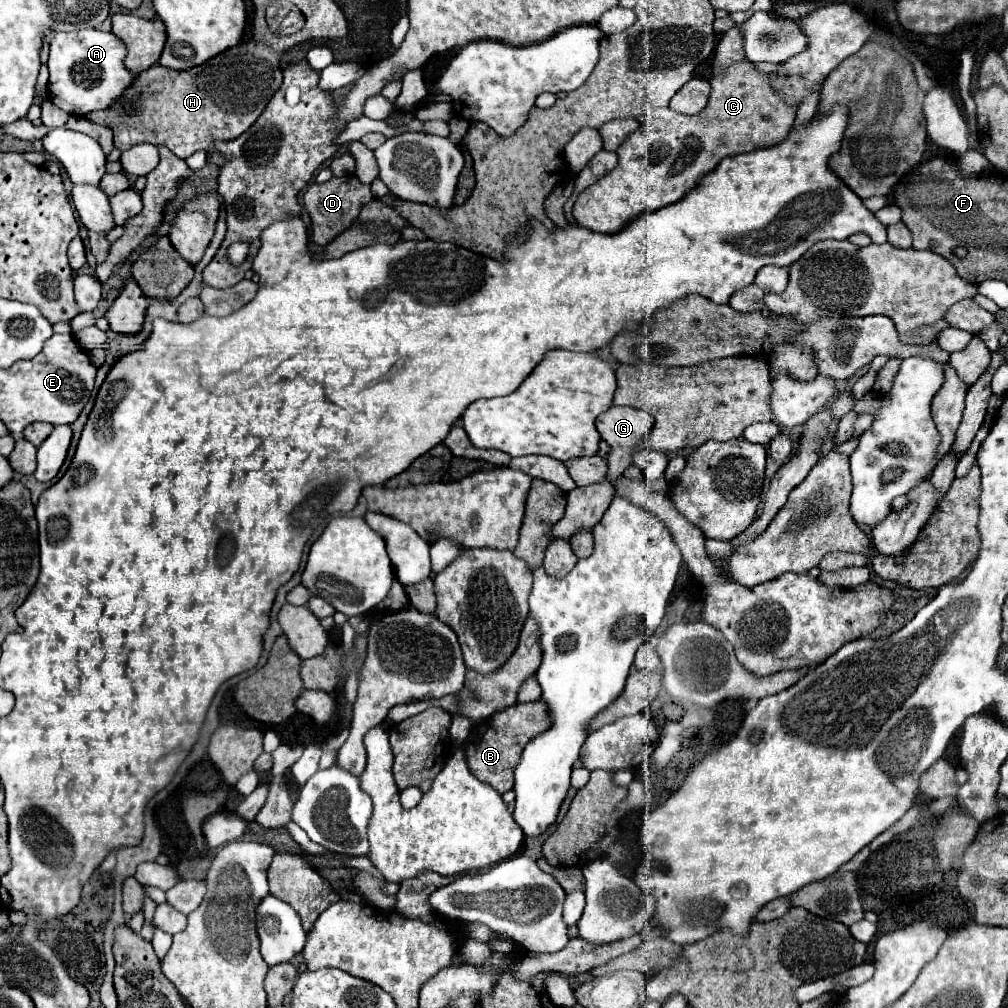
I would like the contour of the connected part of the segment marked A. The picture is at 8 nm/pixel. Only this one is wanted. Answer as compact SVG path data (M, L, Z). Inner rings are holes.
M80 29L72 33L56 33L50 43L50 81L48 95L50 101L70 115L84 117L92 111L108 109L124 91L136 81L136 75L126 69L126 45L114 33L98 29Z

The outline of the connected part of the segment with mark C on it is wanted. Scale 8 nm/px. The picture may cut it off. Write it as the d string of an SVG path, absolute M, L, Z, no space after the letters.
M748 61L732 63L726 71L712 77L712 95L708 105L698 115L682 115L672 111L670 107L656 107L646 113L646 121L624 139L618 147L620 163L602 179L598 179L592 187L586 187L578 193L572 215L578 225L588 227L598 233L614 233L620 231L622 225L646 211L662 209L670 203L680 201L700 179L700 175L712 171L724 157L748 153L758 147L770 147L780 143L788 133L796 117L796 107L786 103L772 87L770 73L760 73Z

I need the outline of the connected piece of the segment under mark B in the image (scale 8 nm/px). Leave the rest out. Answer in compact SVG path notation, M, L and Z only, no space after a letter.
M544 701L536 703L518 703L512 705L494 717L486 719L482 725L476 725L466 739L466 757L470 771L484 783L490 783L498 793L506 793L514 787L514 769L520 761L524 745L536 735L550 729L550 713Z

